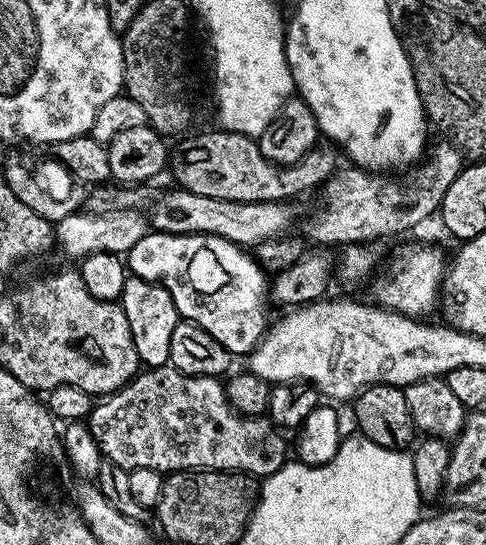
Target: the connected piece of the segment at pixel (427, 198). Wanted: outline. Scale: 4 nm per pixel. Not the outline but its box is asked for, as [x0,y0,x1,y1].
[305,142,464,246]

